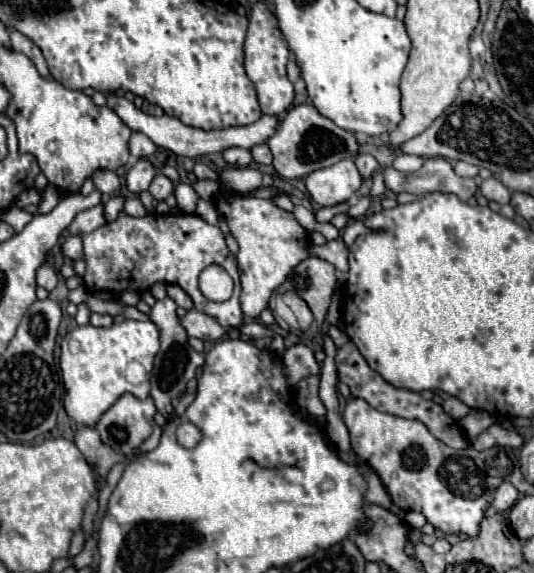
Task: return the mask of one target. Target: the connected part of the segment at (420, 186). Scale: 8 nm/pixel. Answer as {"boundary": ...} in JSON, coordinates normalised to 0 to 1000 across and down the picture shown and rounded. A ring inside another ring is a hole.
{"boundary":[[[798,277],[794,291],[779,302],[749,302],[734,291],[719,298],[719,316],[742,340],[753,333],[783,344],[813,333],[850,337],[865,351],[876,351],[891,337],[891,319],[880,309],[858,309],[837,277]]]}

